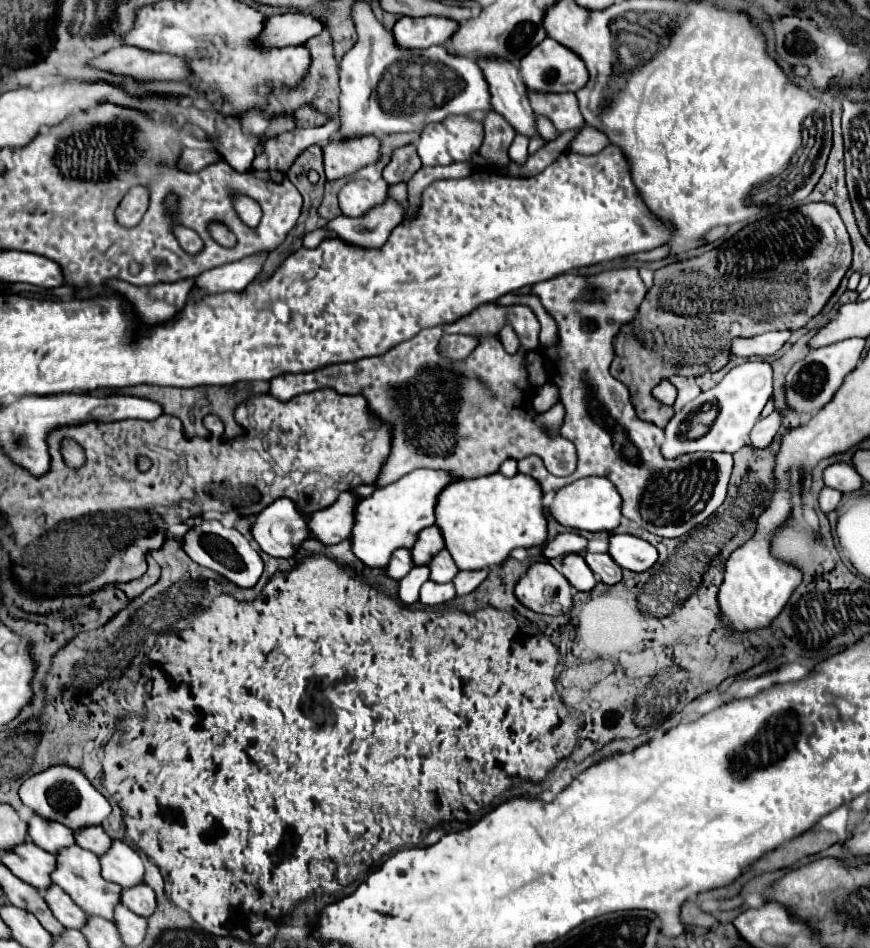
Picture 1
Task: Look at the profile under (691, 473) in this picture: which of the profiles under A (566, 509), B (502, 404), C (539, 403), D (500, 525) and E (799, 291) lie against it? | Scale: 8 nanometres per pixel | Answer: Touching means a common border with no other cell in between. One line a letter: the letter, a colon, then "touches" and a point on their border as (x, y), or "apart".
A: touches (611, 483)
B: touches (564, 438)
C: touches (558, 389)
D: touches (534, 478)
E: touches (614, 349)

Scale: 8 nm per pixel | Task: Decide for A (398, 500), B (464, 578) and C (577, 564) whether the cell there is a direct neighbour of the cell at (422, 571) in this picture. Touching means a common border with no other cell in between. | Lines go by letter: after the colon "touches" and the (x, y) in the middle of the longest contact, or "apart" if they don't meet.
A: apart
B: apart
C: apart

